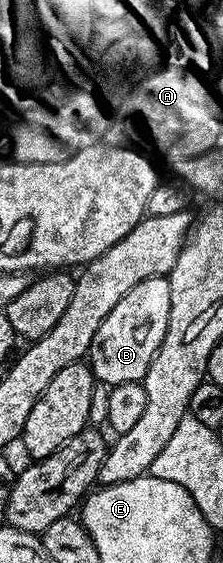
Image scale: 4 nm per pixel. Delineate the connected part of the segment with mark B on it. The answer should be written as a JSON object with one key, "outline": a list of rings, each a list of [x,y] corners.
{"outline":[[[167,277],[145,279],[121,295],[117,307],[105,315],[101,327],[97,327],[97,335],[93,335],[89,364],[96,382],[108,387],[142,382],[149,371],[149,363],[153,363],[153,355],[157,355],[161,347],[161,339],[165,339],[170,306],[171,282]]]}

